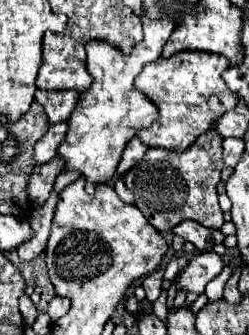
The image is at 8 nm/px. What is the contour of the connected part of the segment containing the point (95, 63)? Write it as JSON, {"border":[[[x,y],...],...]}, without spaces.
{"border":[[[144,18],[144,38],[132,48],[130,56],[118,52],[116,46],[104,40],[86,42],[86,66],[88,72],[94,76],[94,84],[86,92],[82,92],[68,120],[70,130],[66,134],[66,140],[58,146],[58,156],[66,160],[64,170],[76,170],[82,176],[86,176],[85,188],[89,194],[94,194],[94,184],[112,180],[122,152],[126,144],[136,136],[136,132],[140,128],[148,128],[158,120],[156,104],[152,104],[142,92],[134,88],[134,80],[142,72],[144,62],[152,62],[162,56],[162,46],[166,44],[174,28],[176,22],[170,18]]]}

